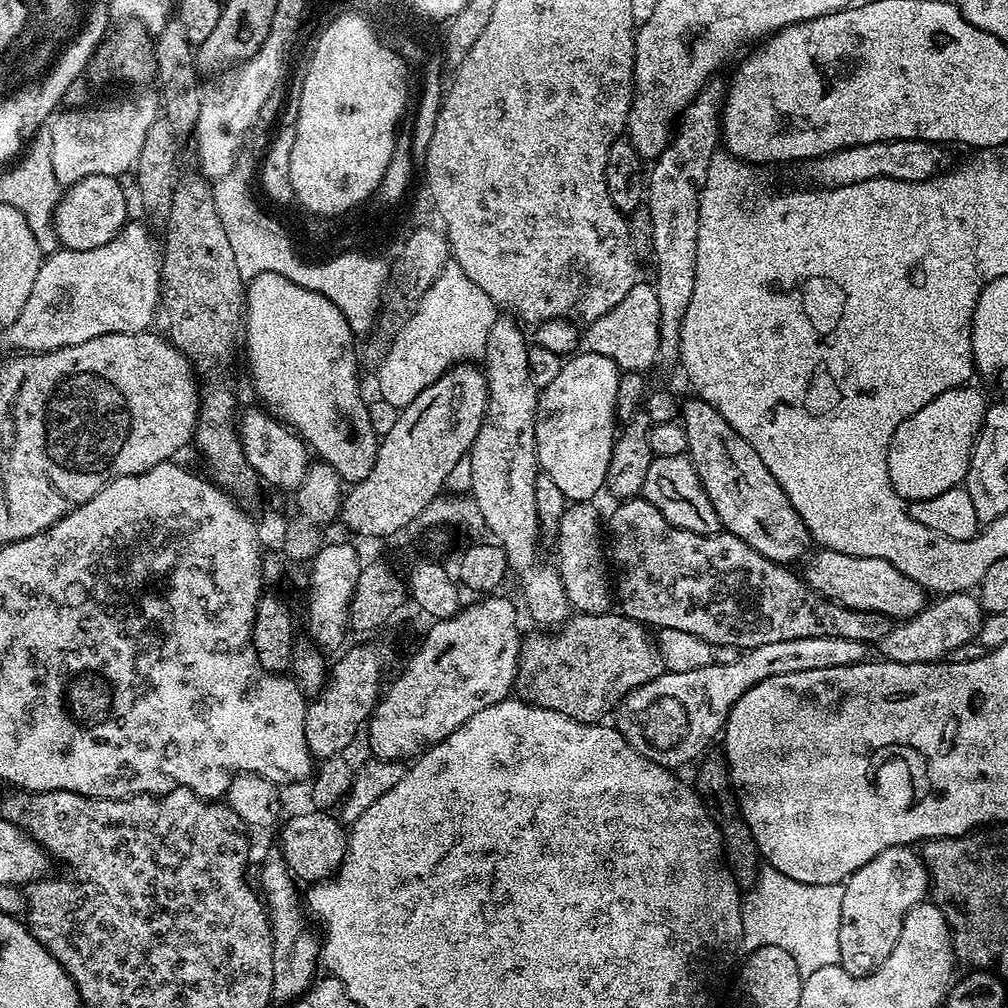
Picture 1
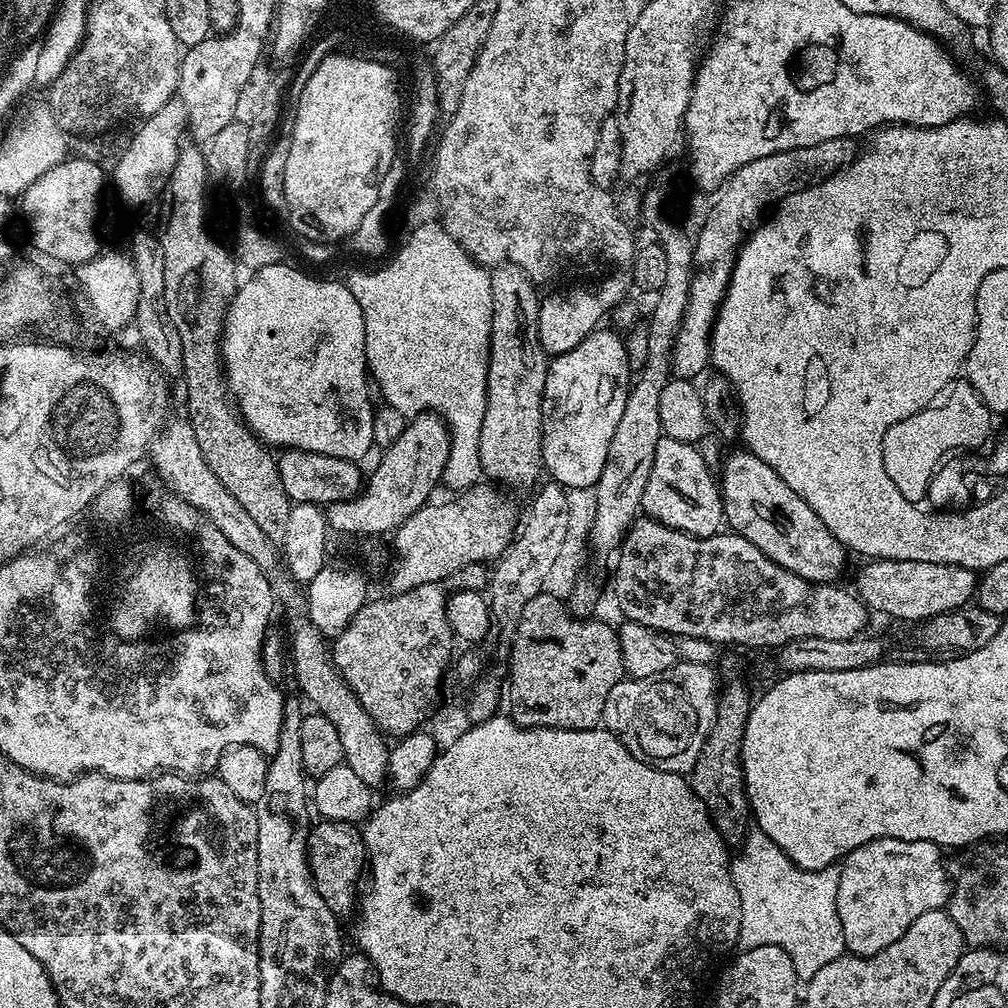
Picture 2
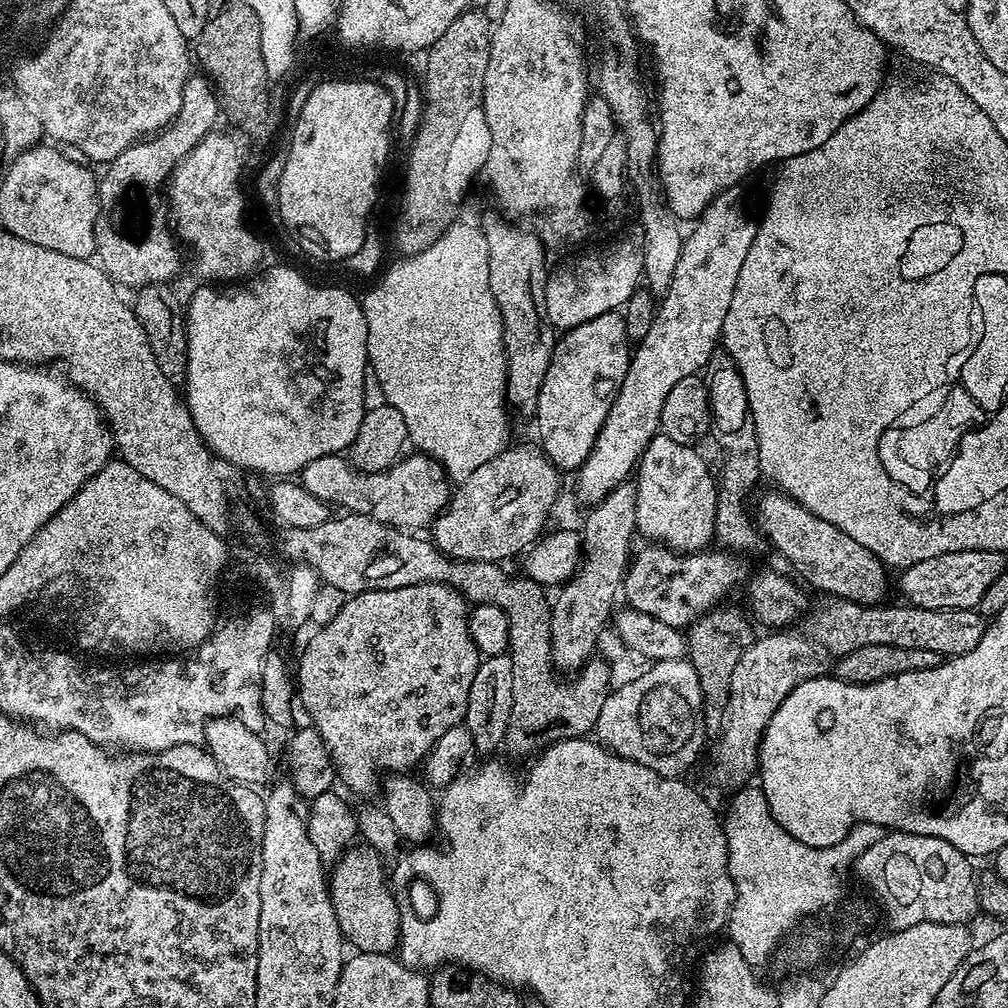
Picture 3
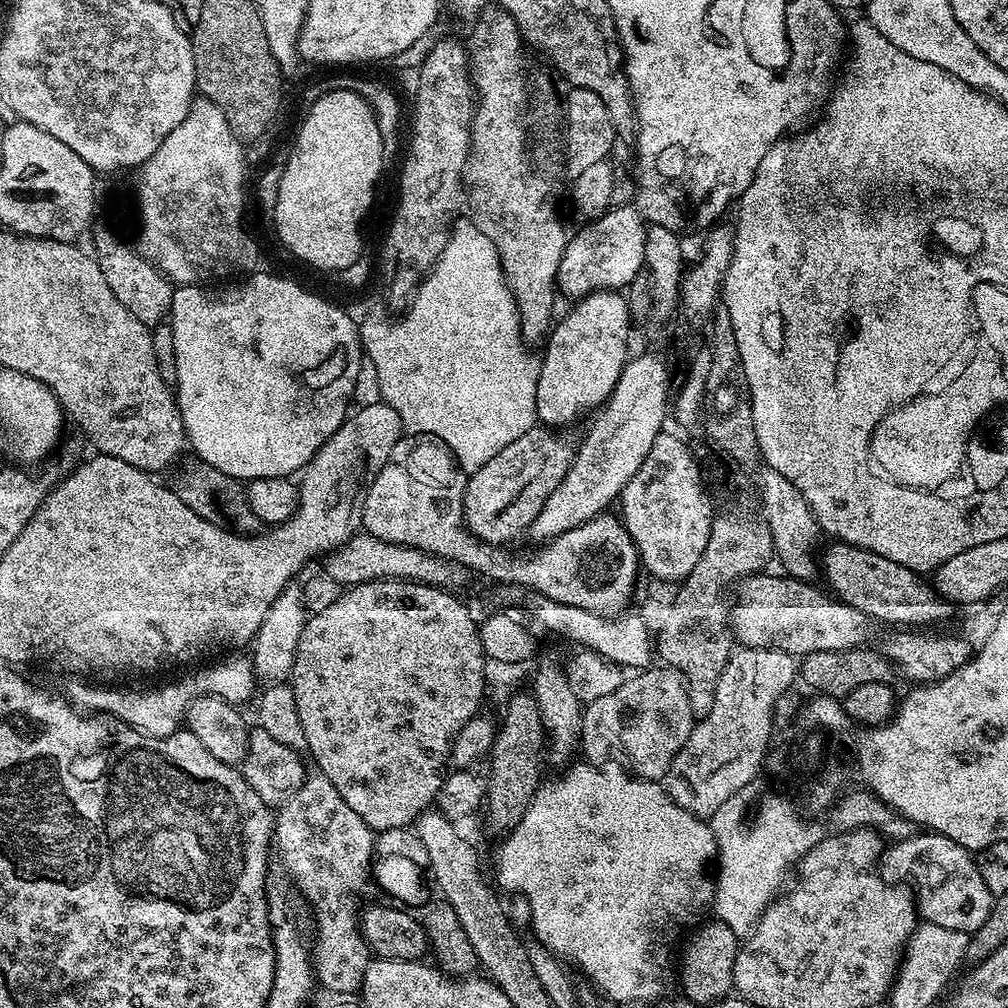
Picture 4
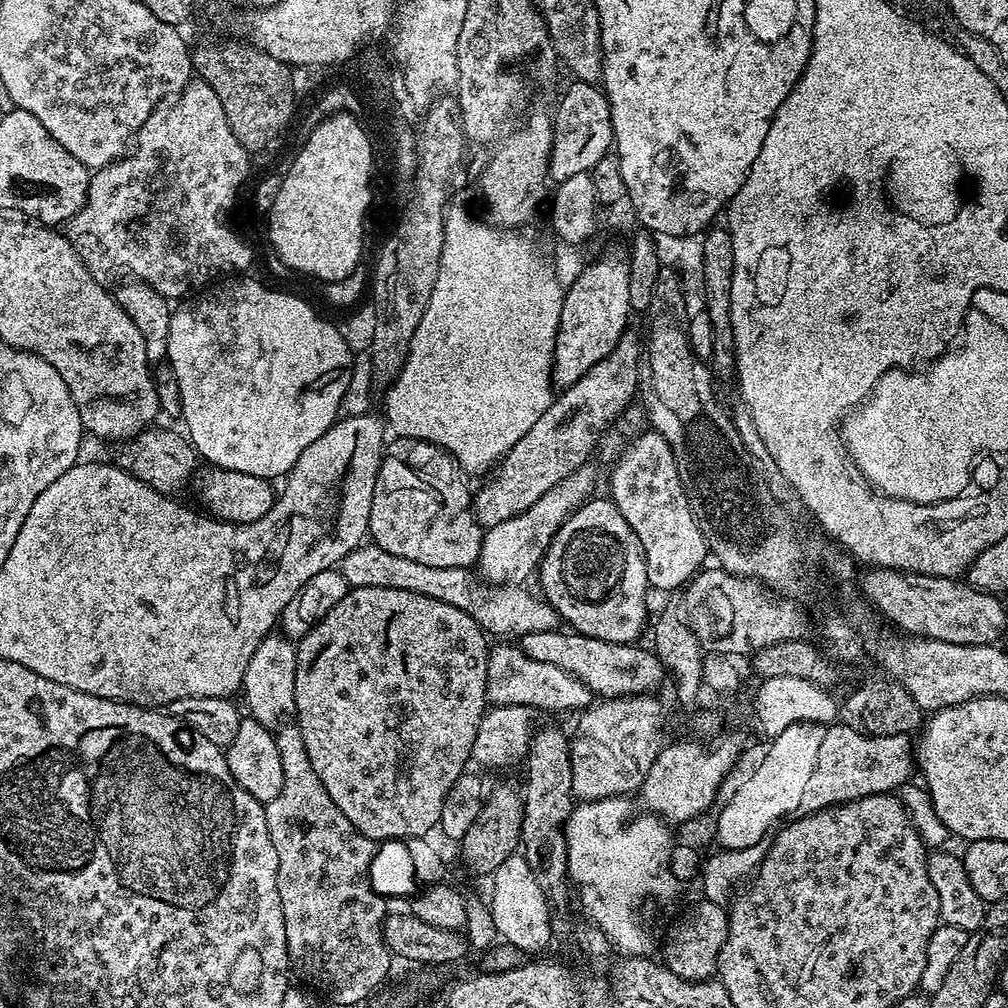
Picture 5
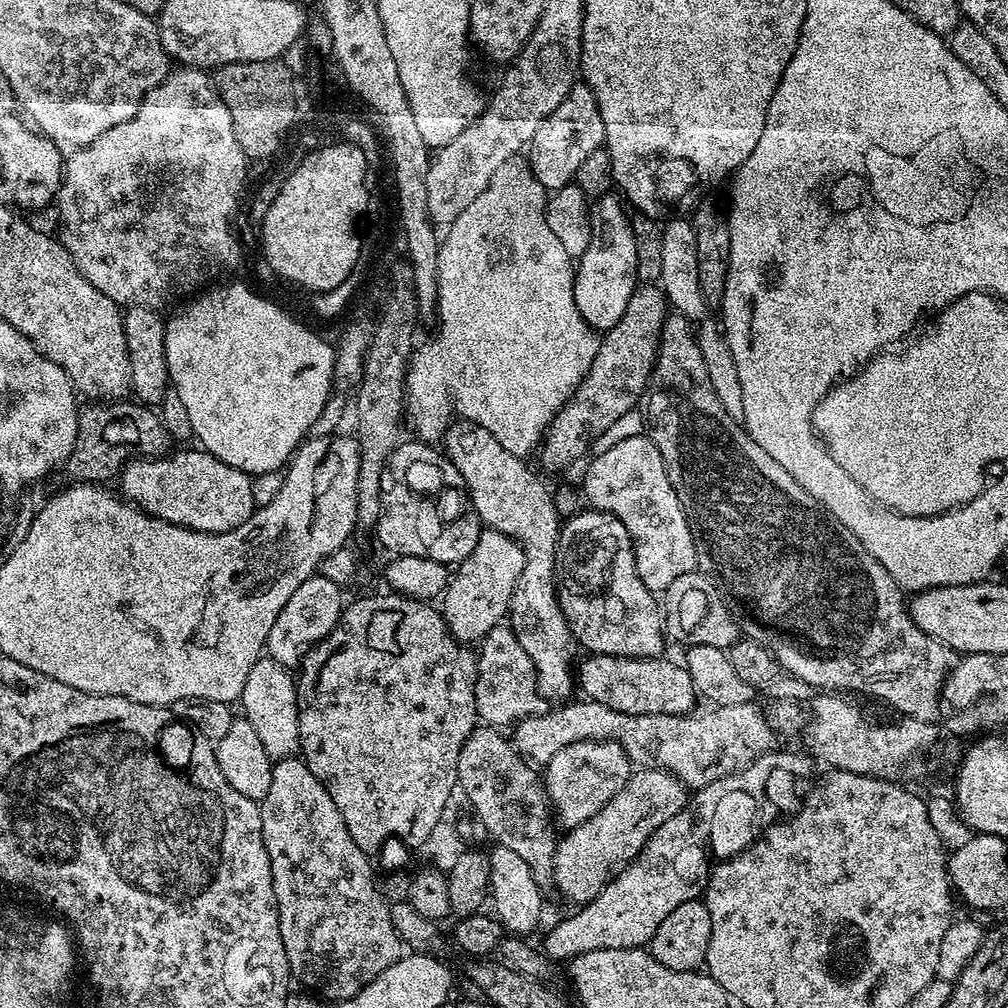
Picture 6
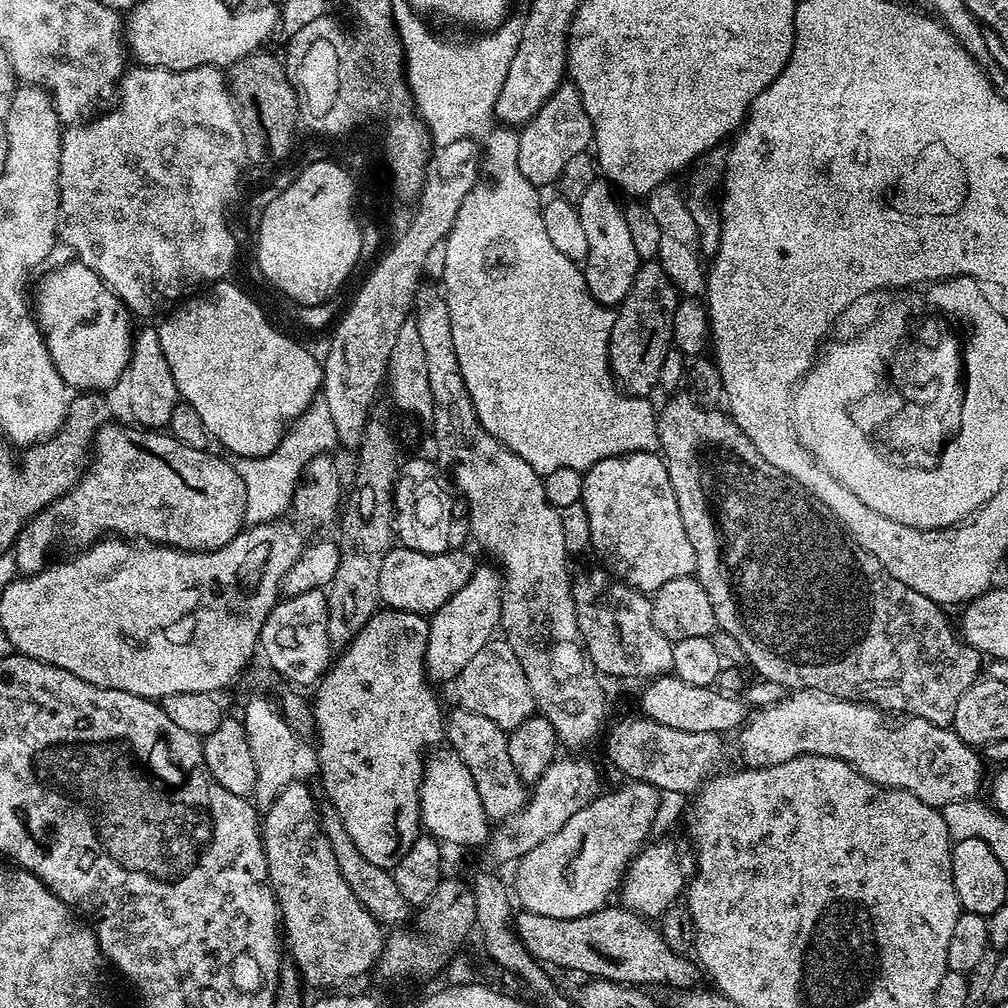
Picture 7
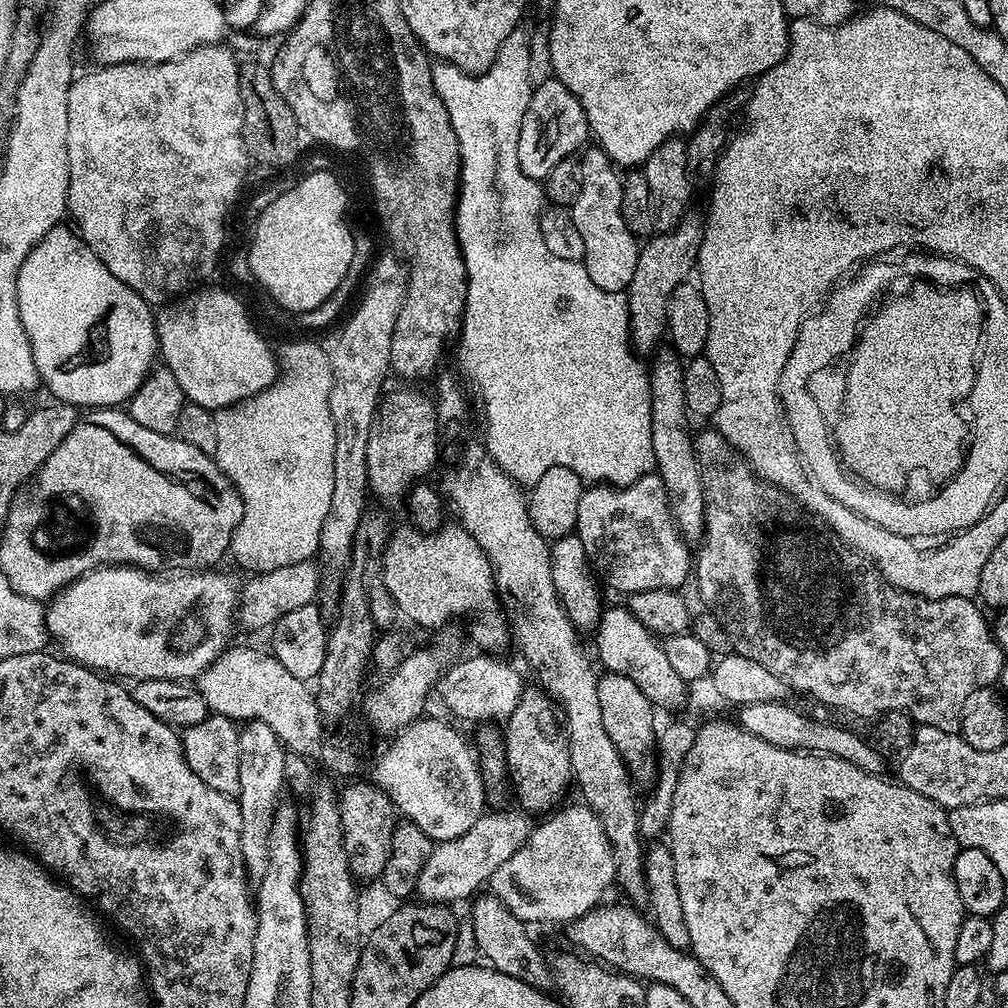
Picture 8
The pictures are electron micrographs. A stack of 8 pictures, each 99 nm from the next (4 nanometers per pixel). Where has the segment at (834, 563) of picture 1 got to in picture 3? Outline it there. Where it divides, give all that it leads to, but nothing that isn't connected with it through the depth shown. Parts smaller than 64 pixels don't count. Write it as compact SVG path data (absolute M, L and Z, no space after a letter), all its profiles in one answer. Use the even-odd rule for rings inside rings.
M954 550L950 554L938 554L938 558L926 558L903 569L900 576L900 592L913 608L926 610L979 609L982 594L998 574L1006 571L1005 553L994 550Z

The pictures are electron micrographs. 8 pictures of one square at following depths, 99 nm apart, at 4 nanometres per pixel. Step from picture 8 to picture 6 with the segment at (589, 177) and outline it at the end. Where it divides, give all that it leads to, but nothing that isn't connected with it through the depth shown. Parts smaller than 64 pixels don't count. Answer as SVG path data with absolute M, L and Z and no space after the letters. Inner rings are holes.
M615 195L598 196L591 201L588 210L592 231L590 246L586 246L586 254L578 257L574 268L574 302L578 306L578 314L582 314L584 321L600 334L622 318L626 302L630 302L630 294L638 287L634 230L629 213L624 213L621 197Z

